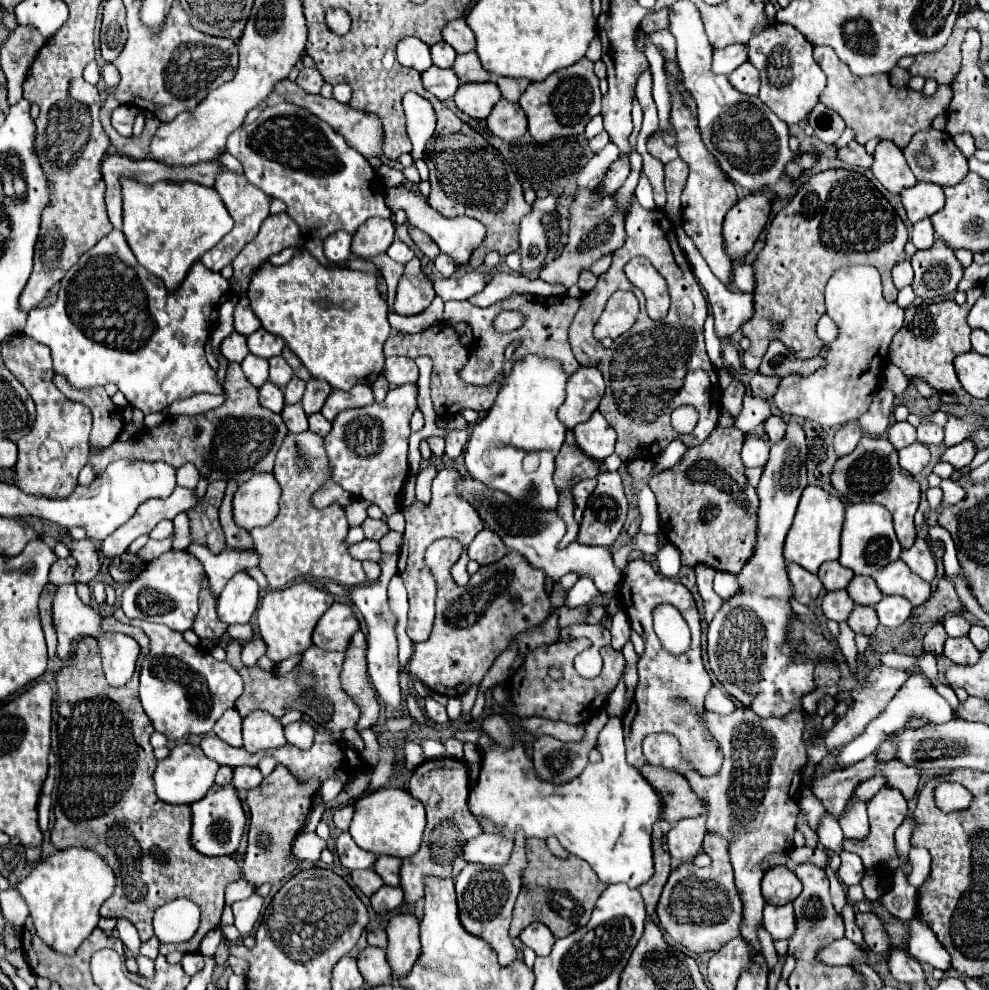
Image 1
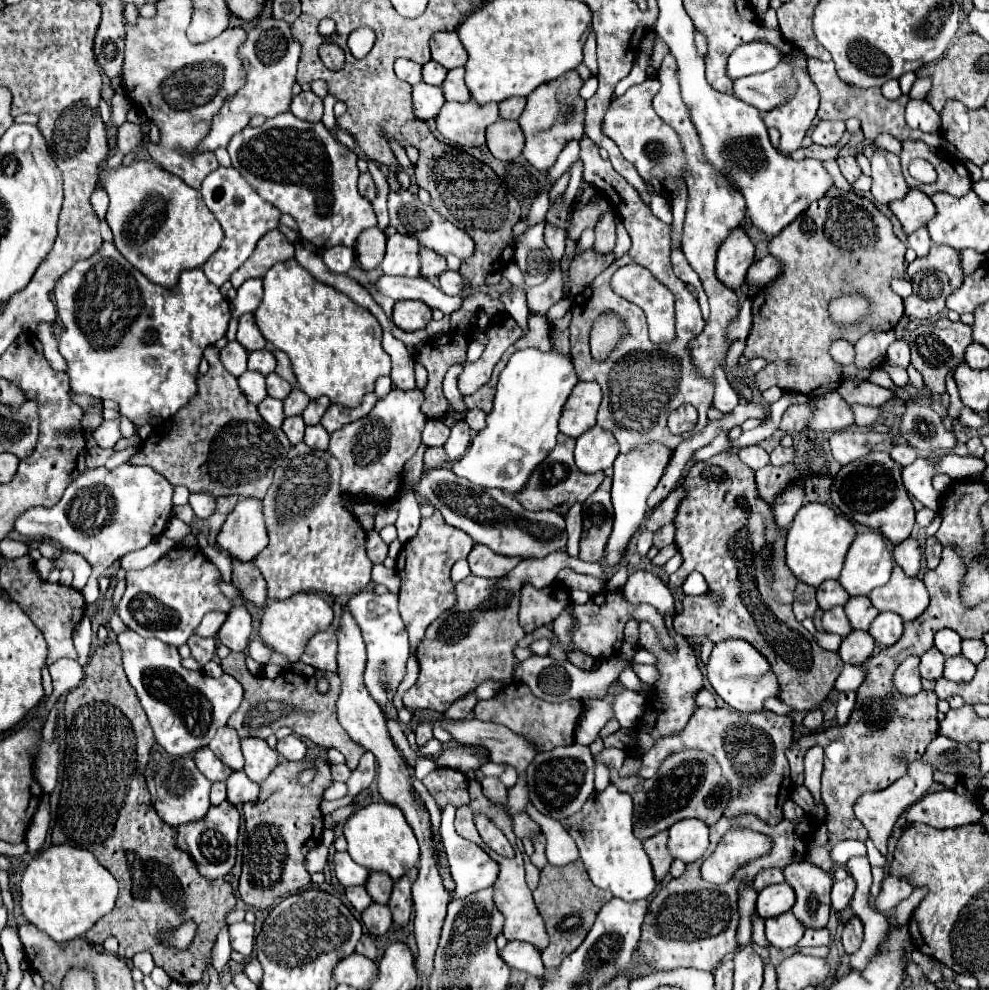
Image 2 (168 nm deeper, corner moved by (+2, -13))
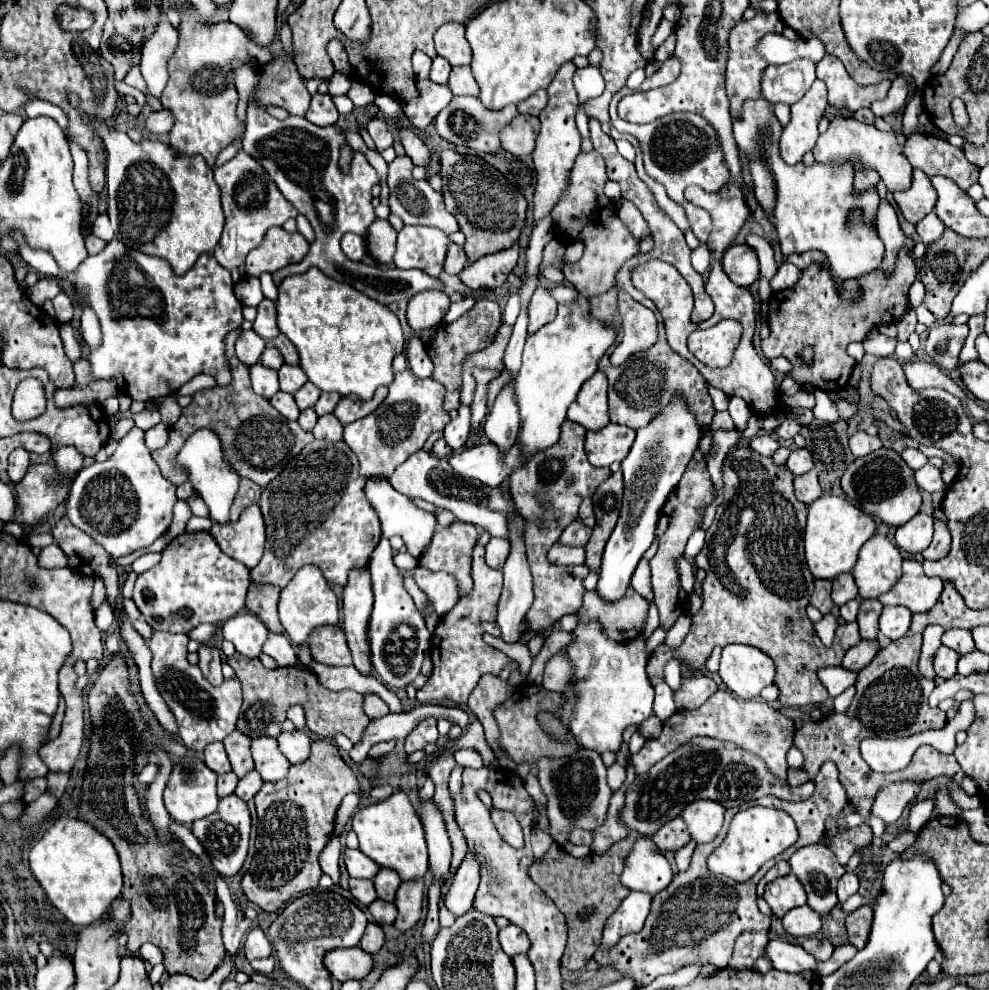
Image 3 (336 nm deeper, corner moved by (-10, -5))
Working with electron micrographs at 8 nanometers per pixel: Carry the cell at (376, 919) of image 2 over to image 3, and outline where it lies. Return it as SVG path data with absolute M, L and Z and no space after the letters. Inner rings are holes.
M376 899L368 907L368 911L372 913L372 917L374 917L374 921L378 925L392 925L394 919L396 919L396 905L394 903L386 903L382 899Z

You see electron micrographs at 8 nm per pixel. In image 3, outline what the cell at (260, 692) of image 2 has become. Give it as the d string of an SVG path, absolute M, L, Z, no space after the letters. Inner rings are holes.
M234 653L226 659L226 663L234 669L240 685L242 685L242 709L236 723L236 729L246 733L250 739L256 737L278 737L280 725L286 721L286 709L290 705L300 705L306 711L306 727L320 735L322 739L332 739L334 733L344 733L350 737L352 743L358 743L362 739L362 731L370 723L362 709L364 697L356 691L330 691L314 677L310 669L302 667L278 667L278 669L266 669L258 659L242 657L240 653Z

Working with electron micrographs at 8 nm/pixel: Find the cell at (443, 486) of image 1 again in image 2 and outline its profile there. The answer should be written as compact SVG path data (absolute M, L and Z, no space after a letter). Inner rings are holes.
M434 511L430 519L422 519L416 537L412 537L396 559L396 573L402 581L400 587L400 617L410 637L410 651L414 653L424 639L426 627L454 605L454 583L450 581L450 569L458 559L466 559L474 541L468 533L448 525L440 511Z

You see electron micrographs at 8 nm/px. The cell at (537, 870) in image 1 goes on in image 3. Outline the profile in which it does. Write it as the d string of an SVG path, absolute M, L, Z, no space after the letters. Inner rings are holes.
M630 831L630 835L610 847L604 855L590 853L584 859L568 855L560 845L550 845L542 859L536 859L530 867L532 881L556 903L556 907L566 915L568 921L568 945L562 957L562 967L570 971L582 969L600 945L602 929L606 919L618 909L622 899L630 893L628 887L620 883L620 873L624 869L626 855L632 851L640 833Z

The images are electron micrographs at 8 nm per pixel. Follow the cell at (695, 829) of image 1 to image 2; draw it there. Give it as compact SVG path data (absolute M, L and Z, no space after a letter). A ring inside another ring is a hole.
M678 821L668 829L668 833L668 851L672 859L680 859L686 865L700 859L708 849L708 825L704 821Z

